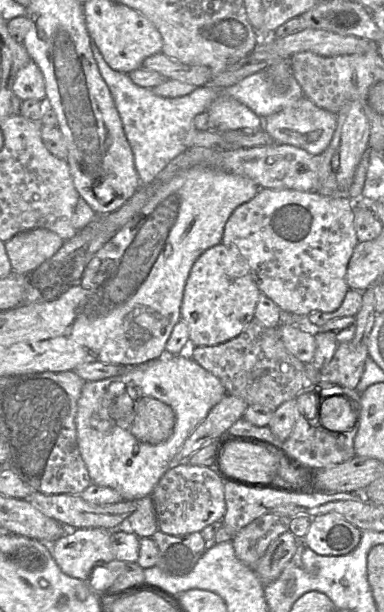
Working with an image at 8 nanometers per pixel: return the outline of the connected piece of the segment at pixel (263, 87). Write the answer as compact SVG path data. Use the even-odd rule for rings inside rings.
M265 70L255 72L243 78L236 84L221 89L221 93L216 94L216 97L221 95L230 96L236 99L261 118L265 118L269 115L281 111L282 109L292 105L304 96L303 91L294 76L290 77L290 84L285 93L275 92L272 84L270 83L270 79L266 75Z

